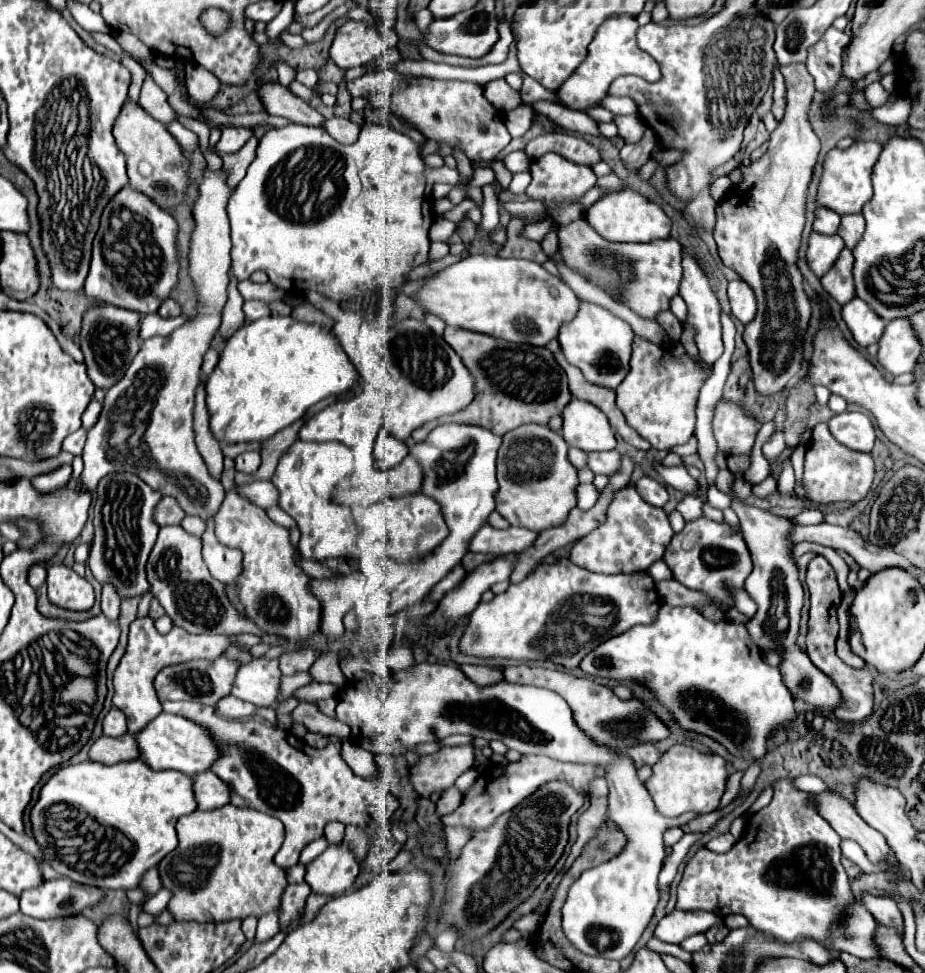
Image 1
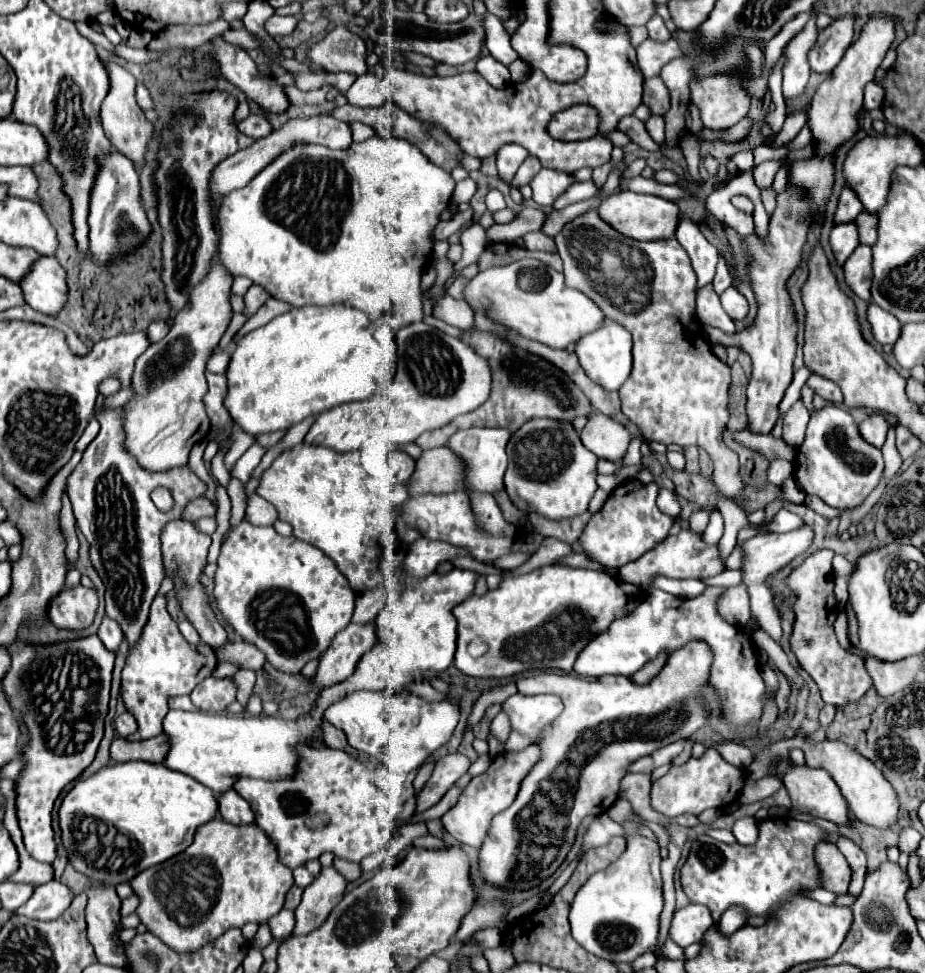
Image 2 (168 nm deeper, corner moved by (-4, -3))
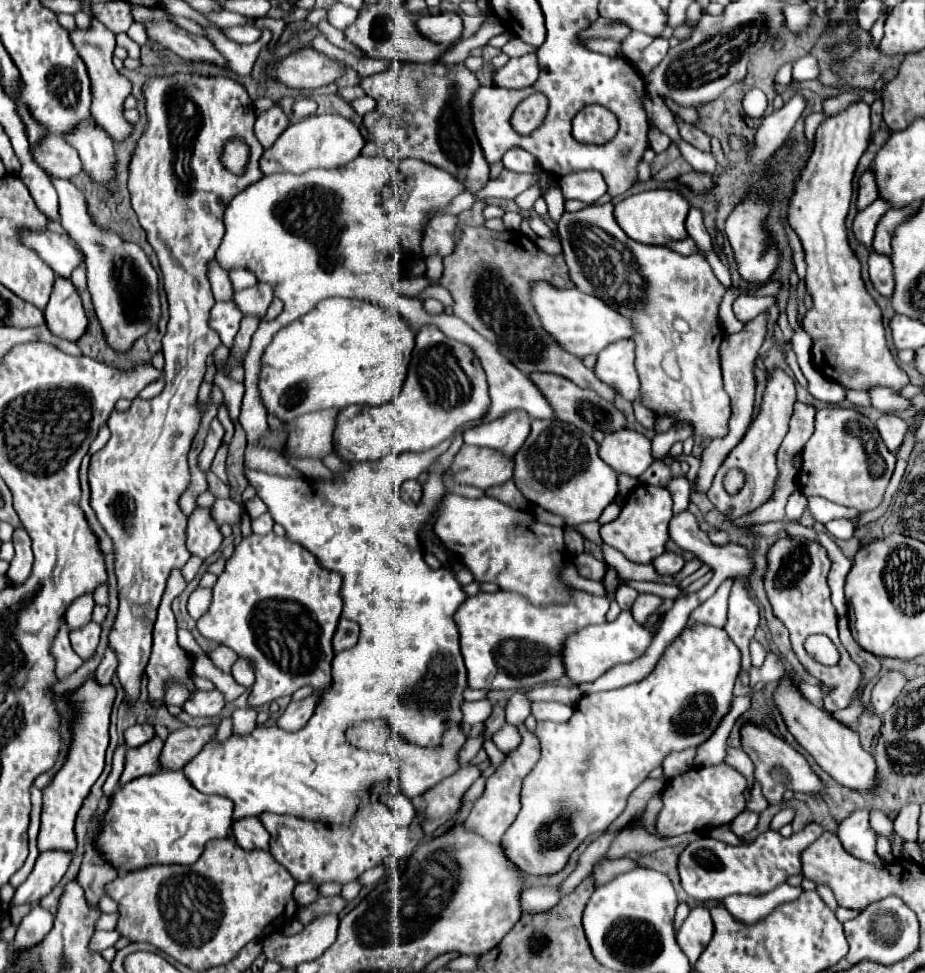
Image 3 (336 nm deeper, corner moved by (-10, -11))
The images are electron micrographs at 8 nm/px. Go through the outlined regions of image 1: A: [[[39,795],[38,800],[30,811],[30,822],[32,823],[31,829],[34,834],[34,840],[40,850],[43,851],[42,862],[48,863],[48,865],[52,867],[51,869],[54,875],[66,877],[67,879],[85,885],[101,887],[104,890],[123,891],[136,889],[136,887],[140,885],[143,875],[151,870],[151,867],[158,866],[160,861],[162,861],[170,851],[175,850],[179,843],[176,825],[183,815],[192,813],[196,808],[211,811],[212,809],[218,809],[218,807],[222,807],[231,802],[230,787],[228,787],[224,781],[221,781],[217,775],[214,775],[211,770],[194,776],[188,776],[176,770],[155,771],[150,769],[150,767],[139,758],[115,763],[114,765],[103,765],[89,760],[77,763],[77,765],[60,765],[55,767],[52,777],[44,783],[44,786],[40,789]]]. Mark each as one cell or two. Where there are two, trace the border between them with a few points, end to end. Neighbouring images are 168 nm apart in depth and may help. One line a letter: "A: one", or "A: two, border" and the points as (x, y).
A: two, border (193, 776), (191, 784), (192, 795), (197, 807)

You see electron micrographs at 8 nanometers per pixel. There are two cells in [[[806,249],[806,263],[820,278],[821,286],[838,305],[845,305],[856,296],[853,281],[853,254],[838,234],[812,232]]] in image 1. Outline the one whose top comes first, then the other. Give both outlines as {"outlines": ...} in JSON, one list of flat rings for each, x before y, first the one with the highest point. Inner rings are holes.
{"outlines":[[[812,232,809,238,806,263,816,277,822,278,838,259,845,243,838,234,822,235]],[[845,246,831,269,820,278,821,286,838,305,845,305,856,296,853,281,853,254]]]}

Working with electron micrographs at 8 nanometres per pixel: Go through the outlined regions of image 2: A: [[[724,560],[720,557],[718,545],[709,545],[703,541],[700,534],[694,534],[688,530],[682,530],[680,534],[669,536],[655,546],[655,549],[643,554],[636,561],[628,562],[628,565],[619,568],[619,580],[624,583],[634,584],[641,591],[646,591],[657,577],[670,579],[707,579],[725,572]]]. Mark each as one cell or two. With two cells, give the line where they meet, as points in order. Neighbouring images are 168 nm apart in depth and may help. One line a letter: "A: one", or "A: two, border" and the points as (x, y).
A: one

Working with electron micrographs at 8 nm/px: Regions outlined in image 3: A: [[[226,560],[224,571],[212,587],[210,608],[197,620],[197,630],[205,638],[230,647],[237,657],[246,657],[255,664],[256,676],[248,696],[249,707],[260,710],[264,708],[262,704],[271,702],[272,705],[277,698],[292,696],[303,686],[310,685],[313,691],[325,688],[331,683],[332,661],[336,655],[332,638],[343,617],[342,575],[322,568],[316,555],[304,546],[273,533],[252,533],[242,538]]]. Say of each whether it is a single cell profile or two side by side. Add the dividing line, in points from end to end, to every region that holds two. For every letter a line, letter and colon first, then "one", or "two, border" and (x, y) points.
A: one

